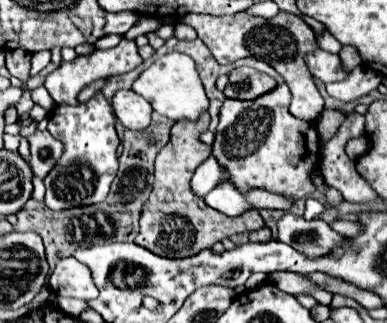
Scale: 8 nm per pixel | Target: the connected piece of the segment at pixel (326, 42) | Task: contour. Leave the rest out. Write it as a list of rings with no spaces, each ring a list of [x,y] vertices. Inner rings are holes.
[[[328,32],[316,33],[318,45],[321,49],[333,54],[339,54],[342,45]]]

